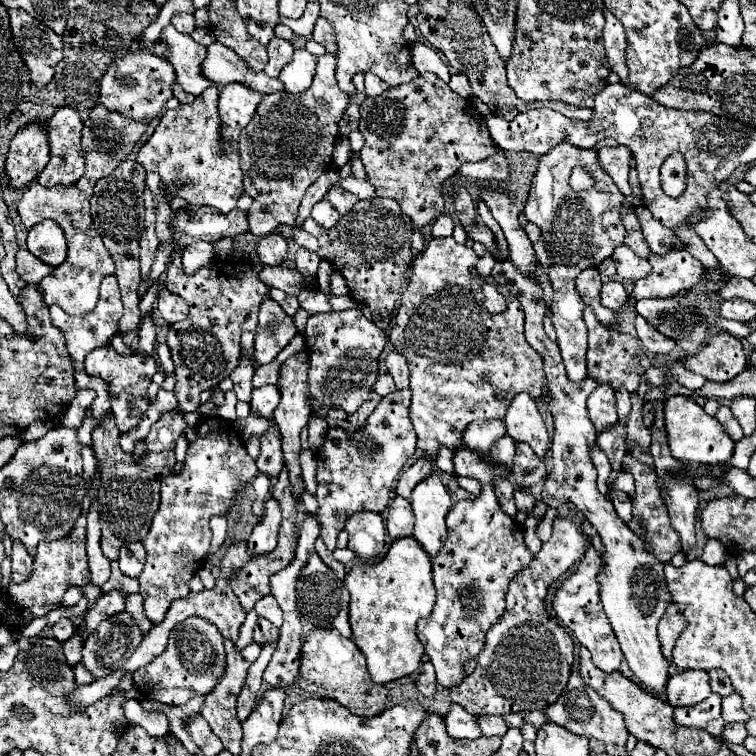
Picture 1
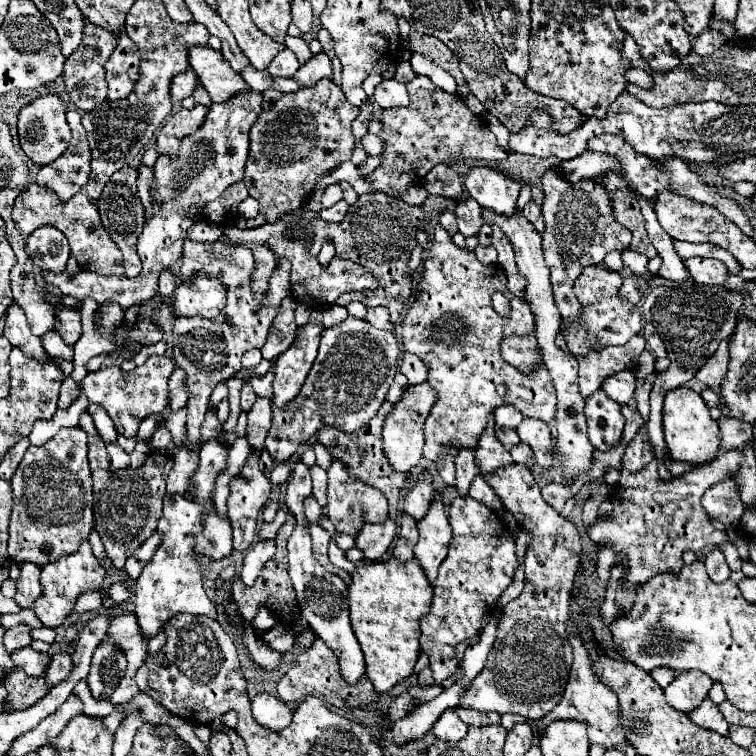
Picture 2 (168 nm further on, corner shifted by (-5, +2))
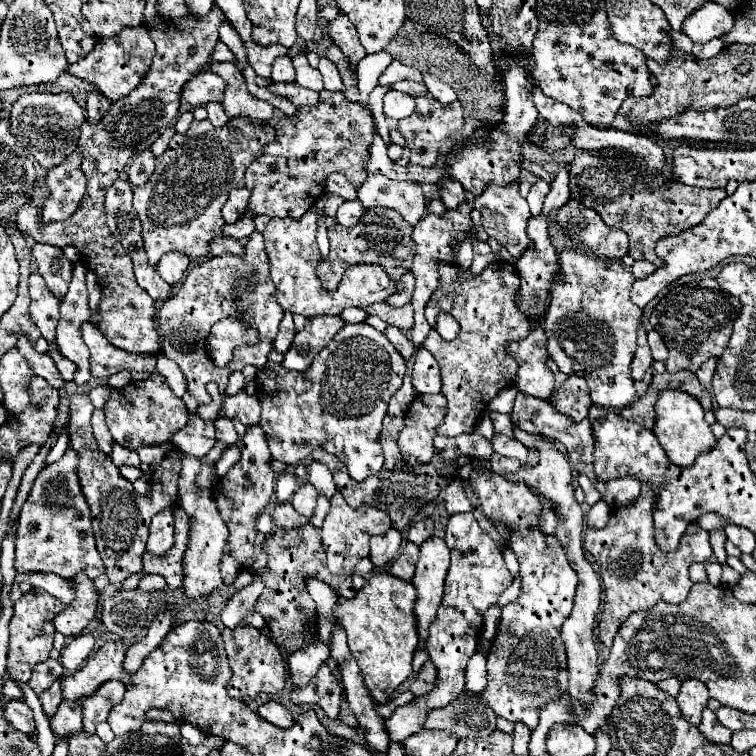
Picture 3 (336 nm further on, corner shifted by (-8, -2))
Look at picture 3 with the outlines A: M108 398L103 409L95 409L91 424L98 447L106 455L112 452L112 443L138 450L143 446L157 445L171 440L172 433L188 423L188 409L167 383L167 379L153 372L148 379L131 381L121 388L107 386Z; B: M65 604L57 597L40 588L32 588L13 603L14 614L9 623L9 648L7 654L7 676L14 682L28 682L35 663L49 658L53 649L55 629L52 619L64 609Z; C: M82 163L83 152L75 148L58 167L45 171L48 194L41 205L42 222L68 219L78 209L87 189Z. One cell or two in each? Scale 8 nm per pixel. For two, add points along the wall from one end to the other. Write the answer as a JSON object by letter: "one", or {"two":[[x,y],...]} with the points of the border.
{"A":{"two":[[103,409],[104,422],[113,441]]},"B":"one","C":"one"}

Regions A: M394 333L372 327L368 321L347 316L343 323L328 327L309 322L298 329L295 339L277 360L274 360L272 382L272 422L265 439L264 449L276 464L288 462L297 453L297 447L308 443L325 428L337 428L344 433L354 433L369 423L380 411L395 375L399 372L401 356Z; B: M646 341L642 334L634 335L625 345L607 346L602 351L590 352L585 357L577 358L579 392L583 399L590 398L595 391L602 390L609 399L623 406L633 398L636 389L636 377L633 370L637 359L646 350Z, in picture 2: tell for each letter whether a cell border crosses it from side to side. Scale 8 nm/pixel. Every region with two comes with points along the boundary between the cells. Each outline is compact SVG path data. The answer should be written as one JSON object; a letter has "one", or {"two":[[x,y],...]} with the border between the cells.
{"A":{"two":[[325,327],[320,332],[317,354],[296,396],[283,407],[272,404]]},"B":{"two":[[632,370],[624,369],[611,374],[601,384],[601,389]]}}

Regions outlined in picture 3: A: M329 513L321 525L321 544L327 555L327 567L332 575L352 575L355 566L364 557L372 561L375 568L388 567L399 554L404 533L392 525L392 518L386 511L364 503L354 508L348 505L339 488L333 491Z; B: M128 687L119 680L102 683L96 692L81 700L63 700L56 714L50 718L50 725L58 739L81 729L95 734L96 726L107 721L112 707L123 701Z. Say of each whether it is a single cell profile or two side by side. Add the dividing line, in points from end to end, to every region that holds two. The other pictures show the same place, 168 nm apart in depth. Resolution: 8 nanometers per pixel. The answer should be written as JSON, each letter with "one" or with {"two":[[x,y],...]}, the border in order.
{"A":{"two":[[392,526],[382,533],[373,535],[369,539],[368,556]]},"B":{"two":[[81,700],[82,714],[82,728]]}}

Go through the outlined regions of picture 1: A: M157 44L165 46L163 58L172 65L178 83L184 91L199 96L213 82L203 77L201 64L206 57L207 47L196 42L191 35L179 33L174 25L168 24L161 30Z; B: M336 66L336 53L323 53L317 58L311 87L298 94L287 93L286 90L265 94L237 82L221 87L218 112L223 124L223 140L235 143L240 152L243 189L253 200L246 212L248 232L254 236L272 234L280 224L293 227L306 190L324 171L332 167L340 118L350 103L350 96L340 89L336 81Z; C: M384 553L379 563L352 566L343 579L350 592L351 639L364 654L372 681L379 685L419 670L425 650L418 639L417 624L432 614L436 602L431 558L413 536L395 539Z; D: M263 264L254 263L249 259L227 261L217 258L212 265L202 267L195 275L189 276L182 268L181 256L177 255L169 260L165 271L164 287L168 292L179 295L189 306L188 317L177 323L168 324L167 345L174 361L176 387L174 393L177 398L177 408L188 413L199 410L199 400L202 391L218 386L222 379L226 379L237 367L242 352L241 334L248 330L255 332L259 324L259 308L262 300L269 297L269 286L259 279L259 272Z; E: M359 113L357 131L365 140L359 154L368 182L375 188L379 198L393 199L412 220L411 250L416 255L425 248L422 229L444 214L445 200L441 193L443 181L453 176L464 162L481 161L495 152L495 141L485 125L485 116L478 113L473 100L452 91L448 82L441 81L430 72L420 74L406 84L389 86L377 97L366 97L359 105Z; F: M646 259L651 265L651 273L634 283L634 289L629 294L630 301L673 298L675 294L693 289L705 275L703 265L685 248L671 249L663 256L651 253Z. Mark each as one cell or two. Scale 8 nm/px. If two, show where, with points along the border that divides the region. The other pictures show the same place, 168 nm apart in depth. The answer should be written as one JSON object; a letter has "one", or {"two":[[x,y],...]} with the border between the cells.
{"A":"one","B":{"two":[[265,94],[255,108],[251,119],[239,133],[236,144]]},"C":"one","D":"one","E":"one","F":"one"}

